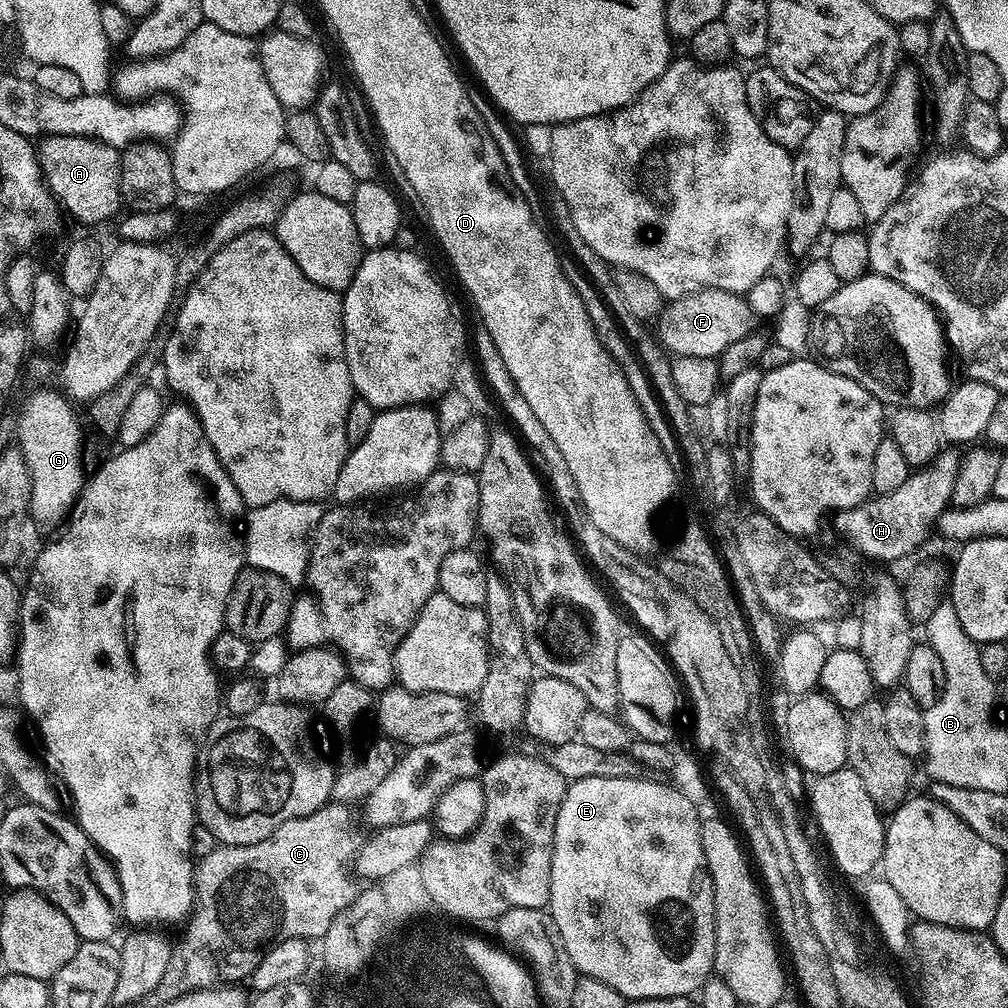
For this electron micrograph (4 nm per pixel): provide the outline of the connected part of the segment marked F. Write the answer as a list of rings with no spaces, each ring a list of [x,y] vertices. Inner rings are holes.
[[[707,288],[673,299],[661,313],[658,336],[661,345],[673,355],[715,359],[726,350],[726,346],[750,335],[752,323],[752,311],[741,293]]]

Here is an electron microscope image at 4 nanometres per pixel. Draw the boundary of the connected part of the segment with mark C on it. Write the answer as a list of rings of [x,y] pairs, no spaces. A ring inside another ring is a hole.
[[[329,802],[302,820],[282,822],[282,826],[278,826],[278,830],[262,842],[254,842],[250,846],[218,846],[210,854],[199,857],[192,878],[194,907],[183,925],[185,928],[180,941],[175,941],[170,964],[152,991],[151,1003],[163,1006],[188,992],[211,988],[217,982],[232,986],[247,981],[258,962],[266,958],[276,942],[286,942],[290,938],[319,941],[326,930],[330,930],[330,922],[352,901],[354,895],[354,887],[344,869],[348,859],[351,856],[353,859],[358,852],[358,839],[348,812],[351,811],[345,805]]]

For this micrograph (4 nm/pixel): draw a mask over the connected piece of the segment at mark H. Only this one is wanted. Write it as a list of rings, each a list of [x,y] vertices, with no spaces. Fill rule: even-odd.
[[[945,447],[927,467],[913,471],[889,496],[873,495],[858,506],[835,513],[834,519],[848,528],[851,545],[864,558],[872,560],[900,560],[924,544],[933,529],[937,517],[948,509],[954,494],[954,478],[962,456],[955,447]],[[957,452],[957,453],[956,453]]]

